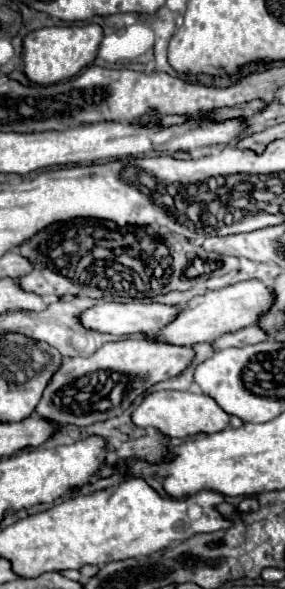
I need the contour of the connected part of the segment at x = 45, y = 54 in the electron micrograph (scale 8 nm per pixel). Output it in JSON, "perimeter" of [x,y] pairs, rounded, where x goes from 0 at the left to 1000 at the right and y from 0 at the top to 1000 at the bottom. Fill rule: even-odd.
{"perimeter":[[[337,39],[260,46],[147,46],[84,63],[84,124],[133,144],[175,144],[260,131],[302,110],[323,110],[358,70],[358,46]]]}

